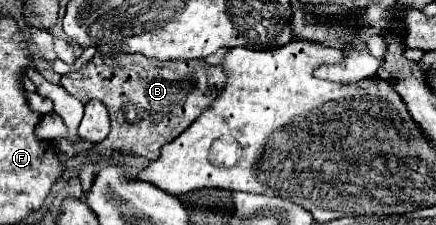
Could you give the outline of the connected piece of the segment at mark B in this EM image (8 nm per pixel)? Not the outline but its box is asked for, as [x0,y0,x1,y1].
[61,54,227,160]

